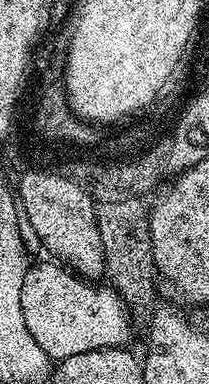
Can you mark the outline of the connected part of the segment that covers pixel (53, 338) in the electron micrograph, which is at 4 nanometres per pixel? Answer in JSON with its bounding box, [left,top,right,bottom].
[22,261,135,362]

